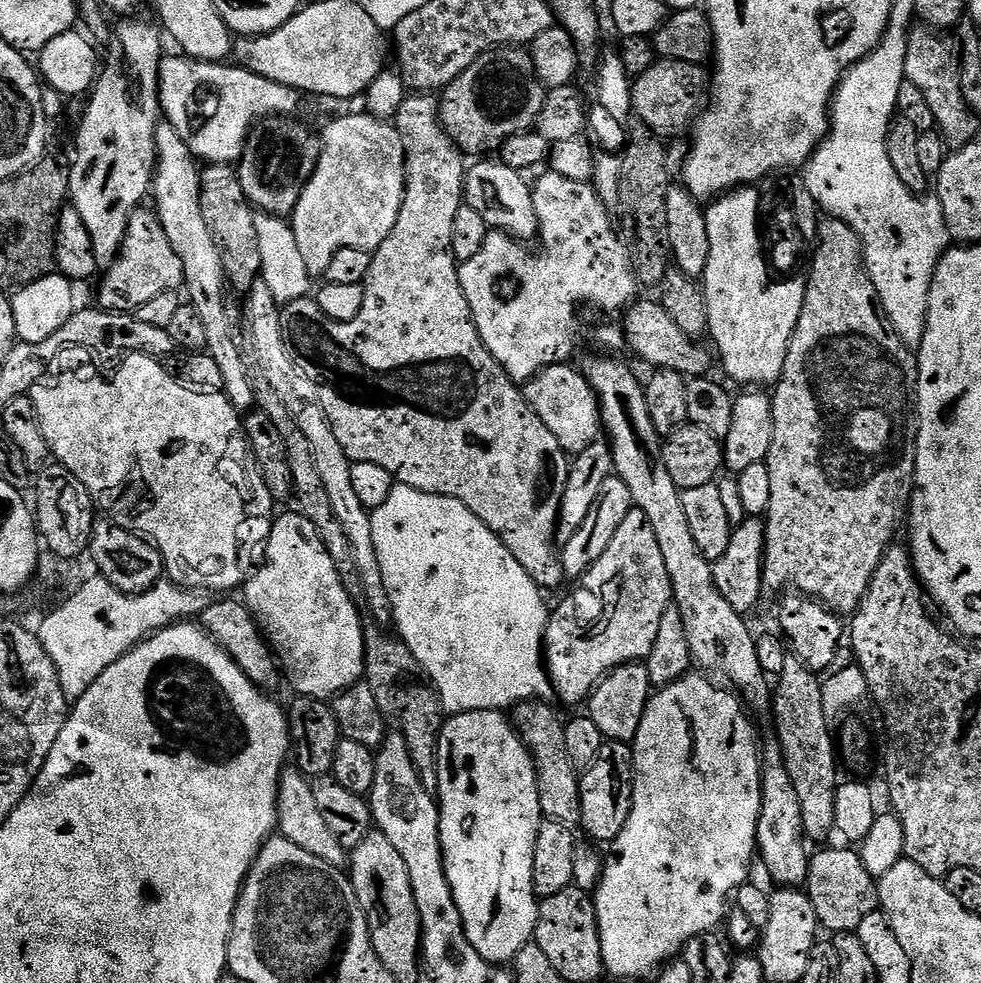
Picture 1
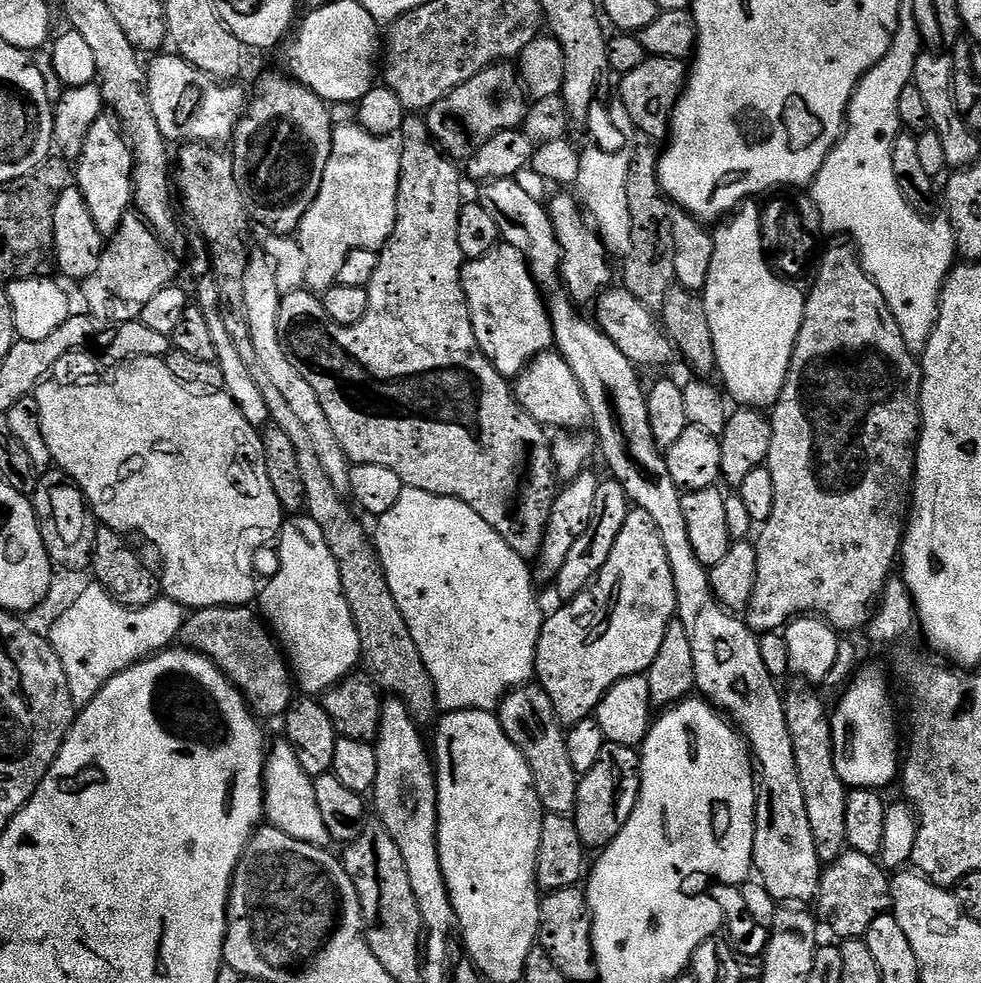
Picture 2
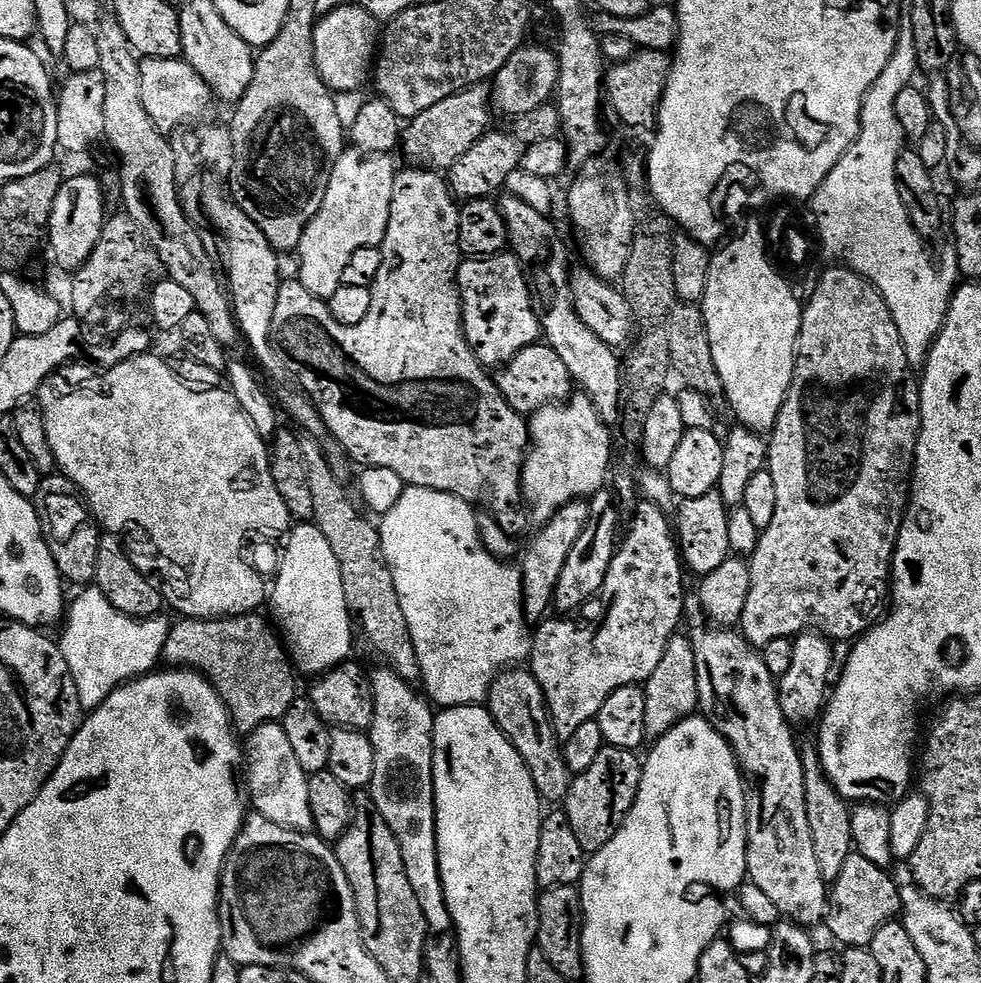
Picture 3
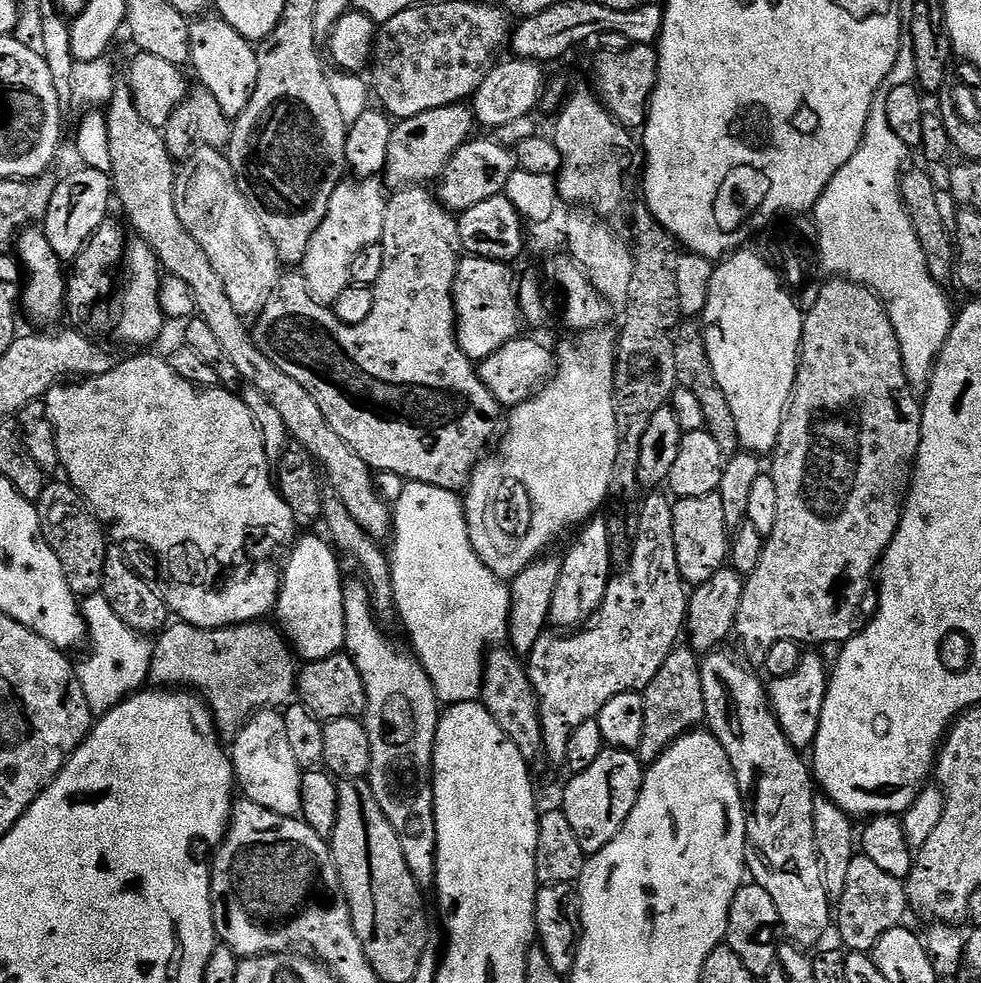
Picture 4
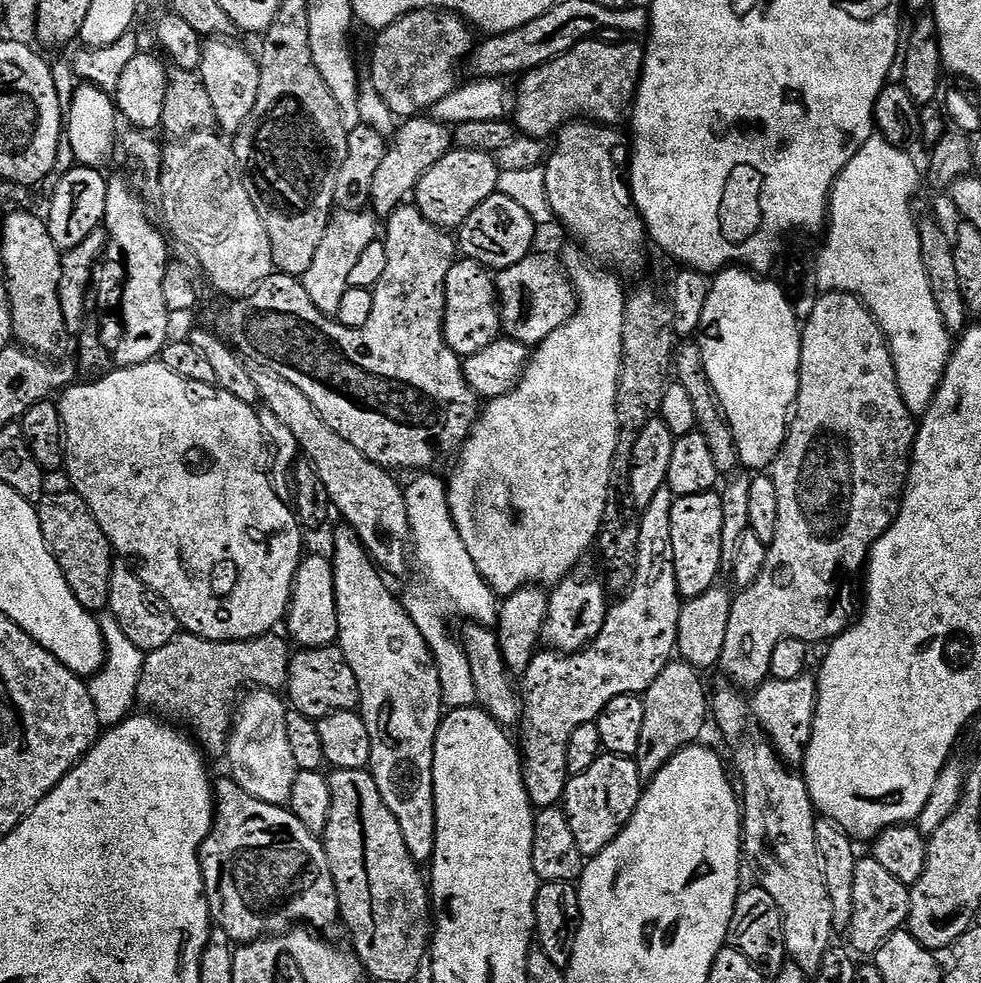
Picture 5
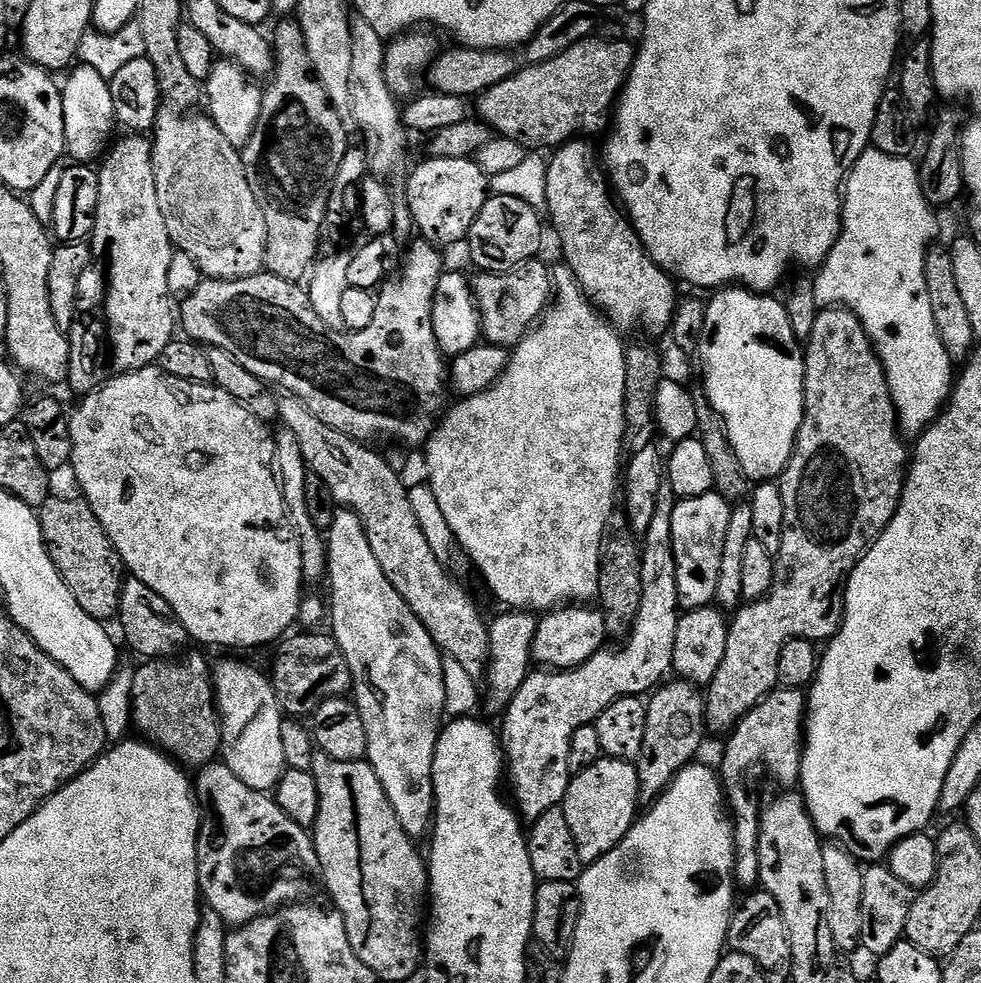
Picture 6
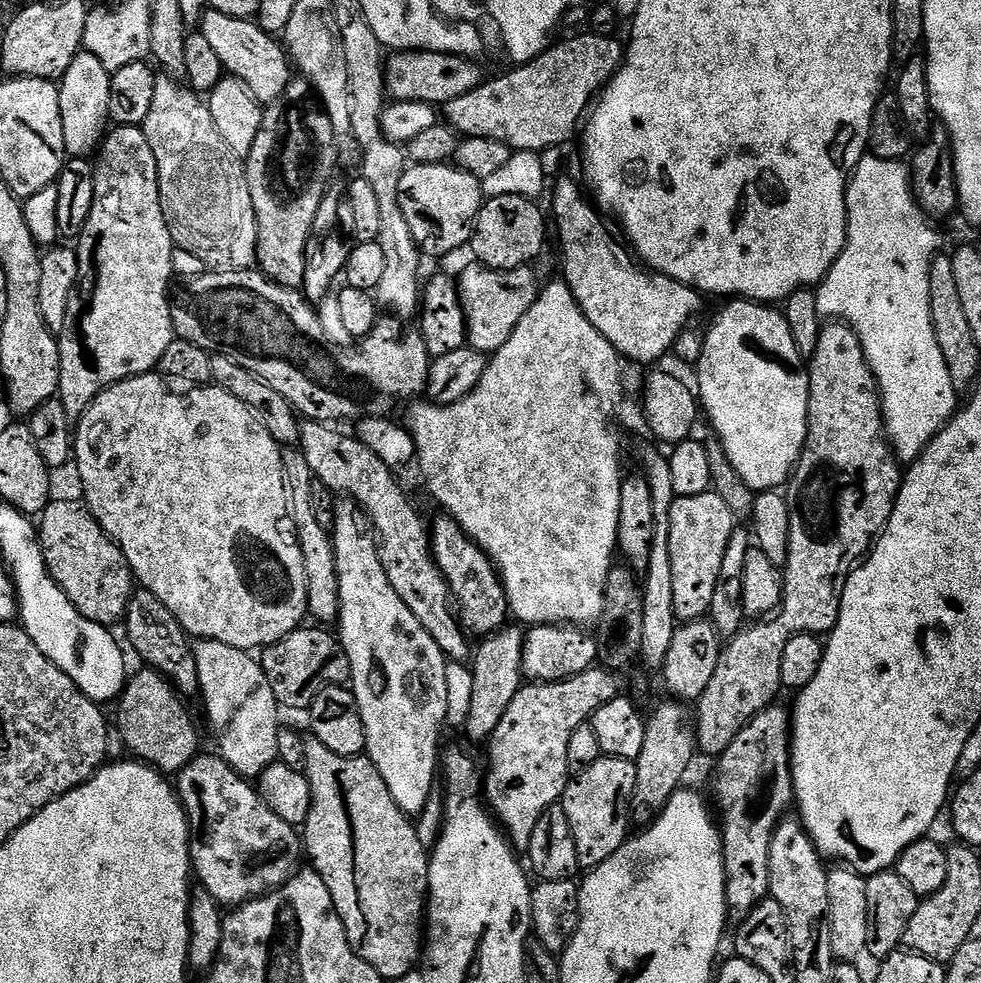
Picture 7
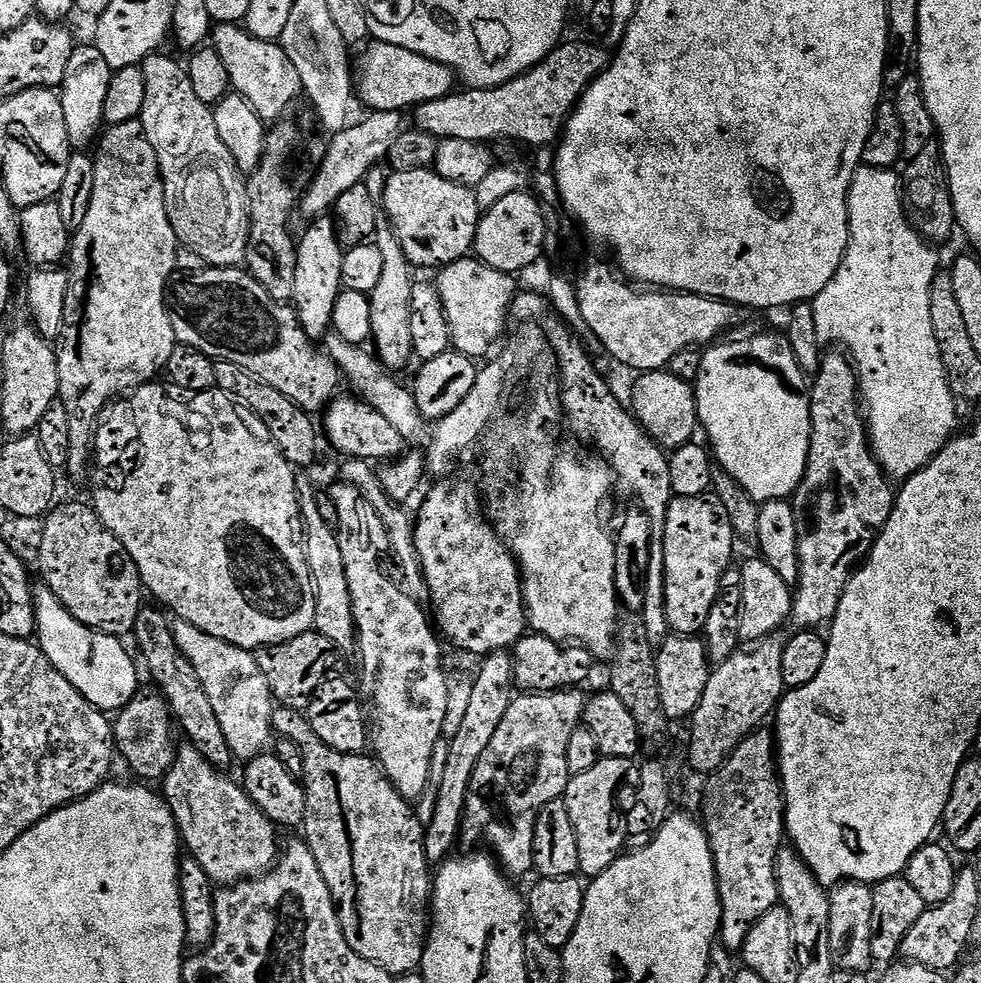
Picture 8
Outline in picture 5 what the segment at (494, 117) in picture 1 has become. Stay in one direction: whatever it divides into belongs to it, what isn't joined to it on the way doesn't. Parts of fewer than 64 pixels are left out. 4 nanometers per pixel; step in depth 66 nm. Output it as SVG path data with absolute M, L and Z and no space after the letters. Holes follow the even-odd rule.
M421 114L405 119L391 137L382 164L374 173L368 196L371 211L380 218L392 216L394 210L415 193L416 184L422 178L422 174L433 168L453 144L453 129L447 124L433 120L431 115Z

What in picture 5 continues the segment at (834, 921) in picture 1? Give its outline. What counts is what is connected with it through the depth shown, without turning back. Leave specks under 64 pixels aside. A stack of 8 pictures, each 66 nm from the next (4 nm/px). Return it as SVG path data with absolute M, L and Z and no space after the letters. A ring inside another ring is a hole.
M871 858L857 859L854 866L854 906L846 929L847 947L853 953L875 954L882 942L890 938L890 934L901 931L907 925L909 910L909 885L898 882L898 878L894 878L894 874L887 872L878 861Z

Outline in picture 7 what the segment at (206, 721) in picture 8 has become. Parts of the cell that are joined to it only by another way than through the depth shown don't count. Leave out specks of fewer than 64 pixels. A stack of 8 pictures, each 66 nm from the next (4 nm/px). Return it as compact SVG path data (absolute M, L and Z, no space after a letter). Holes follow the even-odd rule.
M143 590L133 591L122 628L128 631L128 640L132 643L133 650L144 659L143 663L156 672L161 672L179 690L181 696L192 698L192 695L195 697L199 693L198 666L192 653L193 641L178 618L174 618L174 614L170 614L170 610L162 606L161 600L154 598L154 594Z

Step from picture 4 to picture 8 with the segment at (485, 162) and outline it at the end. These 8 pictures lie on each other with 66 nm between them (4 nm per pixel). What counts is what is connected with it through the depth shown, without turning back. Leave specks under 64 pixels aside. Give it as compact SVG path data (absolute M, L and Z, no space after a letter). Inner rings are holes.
M431 167L393 171L391 175L386 180L386 201L409 261L436 270L465 259L473 251L482 215L475 191L442 178Z

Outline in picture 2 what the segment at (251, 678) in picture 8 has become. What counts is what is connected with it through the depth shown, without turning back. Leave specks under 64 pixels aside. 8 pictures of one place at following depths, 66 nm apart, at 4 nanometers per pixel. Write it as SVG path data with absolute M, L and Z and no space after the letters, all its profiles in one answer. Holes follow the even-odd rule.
M280 738L276 745L269 747L264 762L264 815L273 828L298 838L298 842L310 842L310 846L328 848L333 843L322 813L318 810L318 797L314 795L314 779L302 770L298 754L289 746L287 739Z

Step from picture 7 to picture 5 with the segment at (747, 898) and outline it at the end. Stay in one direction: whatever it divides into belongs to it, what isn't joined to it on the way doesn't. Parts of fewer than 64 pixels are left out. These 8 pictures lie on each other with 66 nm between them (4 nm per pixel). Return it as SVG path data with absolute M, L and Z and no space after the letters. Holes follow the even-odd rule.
M805 674L789 680L767 679L750 696L750 712L759 731L767 736L780 759L789 766L800 766L814 730L817 677Z

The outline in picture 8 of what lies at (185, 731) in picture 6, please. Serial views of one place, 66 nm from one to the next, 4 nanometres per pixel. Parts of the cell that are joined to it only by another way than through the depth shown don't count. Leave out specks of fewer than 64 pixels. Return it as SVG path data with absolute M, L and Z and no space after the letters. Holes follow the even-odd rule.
M155 686L137 688L128 705L115 713L112 726L114 748L130 762L133 777L144 782L163 781L170 766L174 764L178 747L178 740L172 737L172 728L174 732L174 715L168 706L168 700Z

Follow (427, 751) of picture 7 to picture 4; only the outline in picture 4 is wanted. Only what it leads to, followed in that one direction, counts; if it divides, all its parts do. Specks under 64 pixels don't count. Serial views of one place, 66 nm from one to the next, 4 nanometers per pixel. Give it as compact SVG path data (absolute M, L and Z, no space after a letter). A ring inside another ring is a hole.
M348 582L344 586L344 613L346 614L344 648L347 655L351 656L354 666L358 666L358 674L362 674L362 682L366 686L366 710L362 719L364 721L364 729L370 734L370 762L372 763L372 770L368 773L366 779L374 790L374 798L378 798L378 806L382 806L382 814L386 814L390 826L394 826L394 830L398 834L398 842L402 842L402 855L406 858L406 866L410 866L410 874L420 883L421 889L428 890L436 882L436 811L434 810L434 790L432 789L432 747L436 741L436 731L438 730L442 705L436 696L436 691L426 674L426 670L420 665L420 661L416 659L415 652L409 650L405 645L404 649L398 641L391 640L380 629L383 627L378 623L376 613L372 611L372 599L368 597L367 585L362 582L355 583Z

